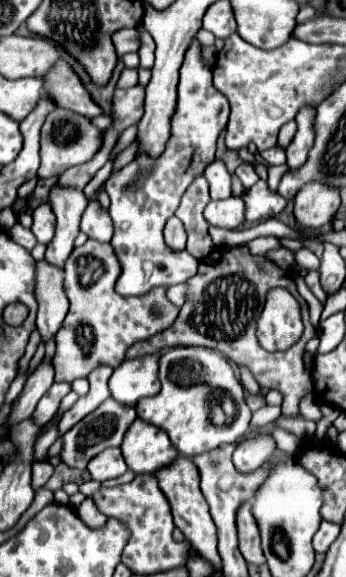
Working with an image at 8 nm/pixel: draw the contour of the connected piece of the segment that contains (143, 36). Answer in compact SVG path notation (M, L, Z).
M138 24L136 28L140 30L140 50L138 50L140 66L142 66L142 68L152 68L155 60L155 42L152 36L144 30L142 24Z

